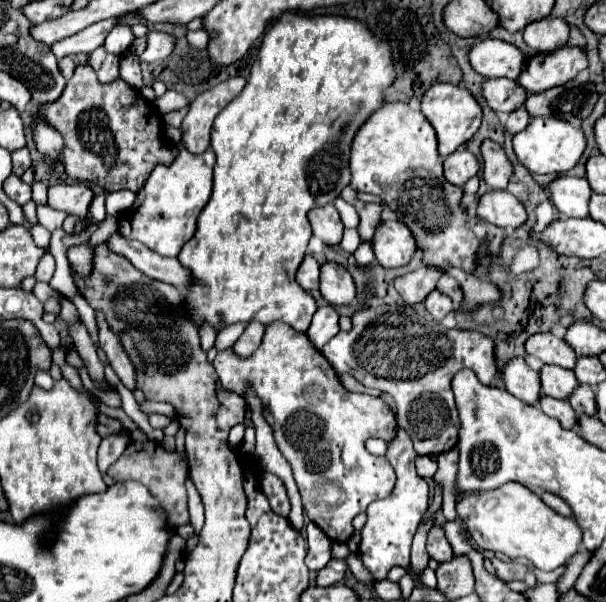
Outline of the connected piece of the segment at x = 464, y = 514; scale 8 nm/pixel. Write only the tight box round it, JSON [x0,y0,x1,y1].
[456,482,580,570]

